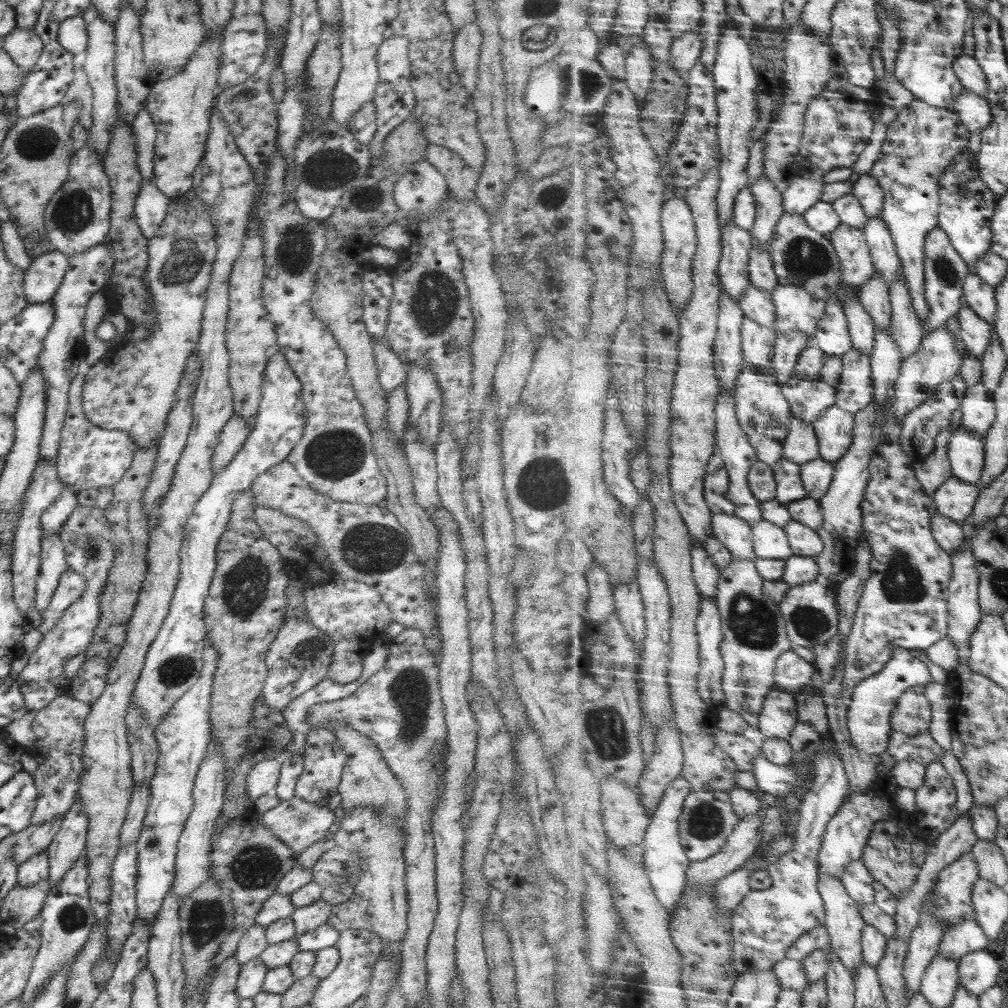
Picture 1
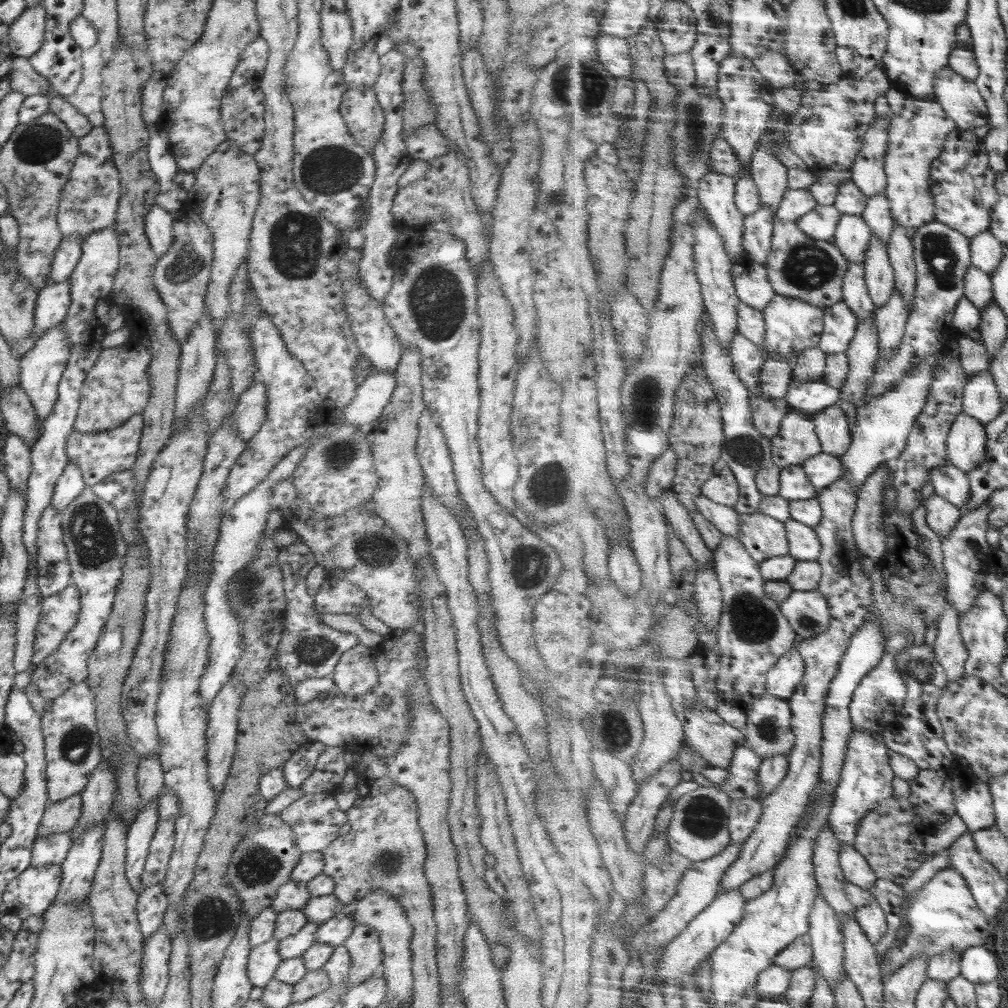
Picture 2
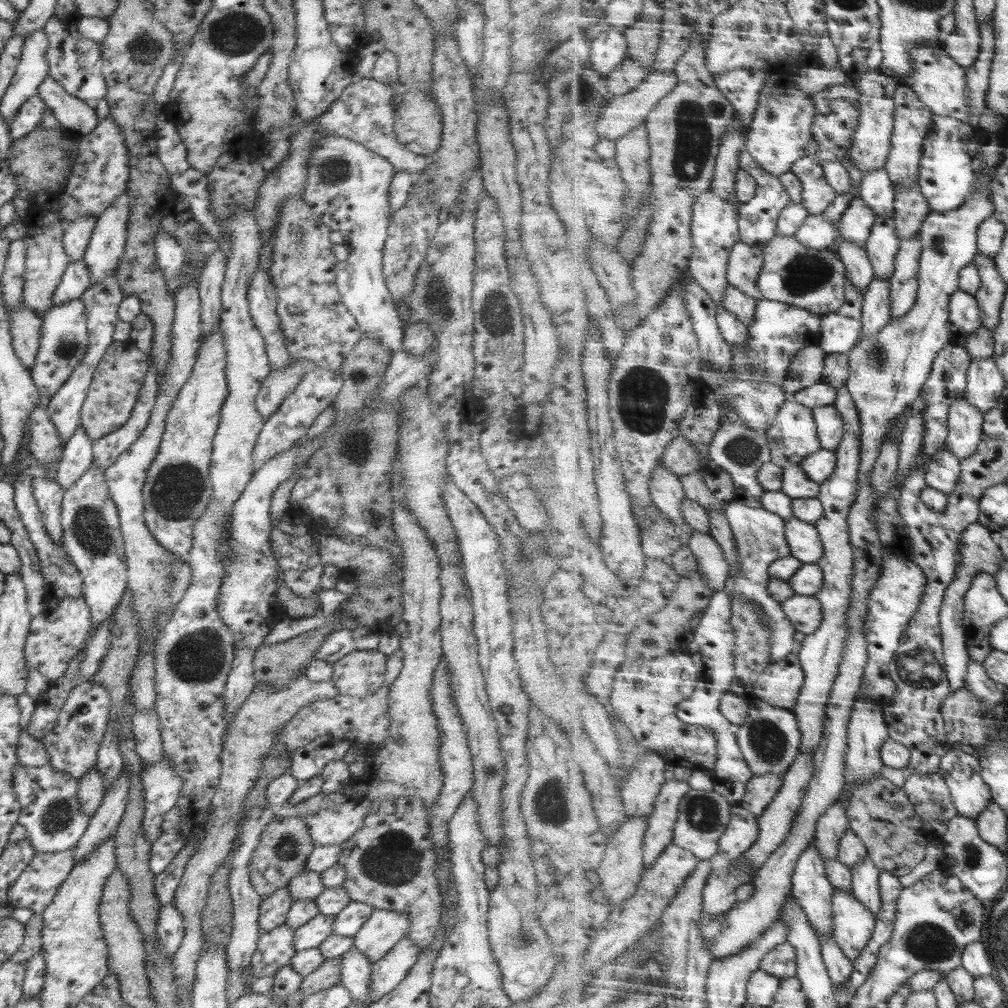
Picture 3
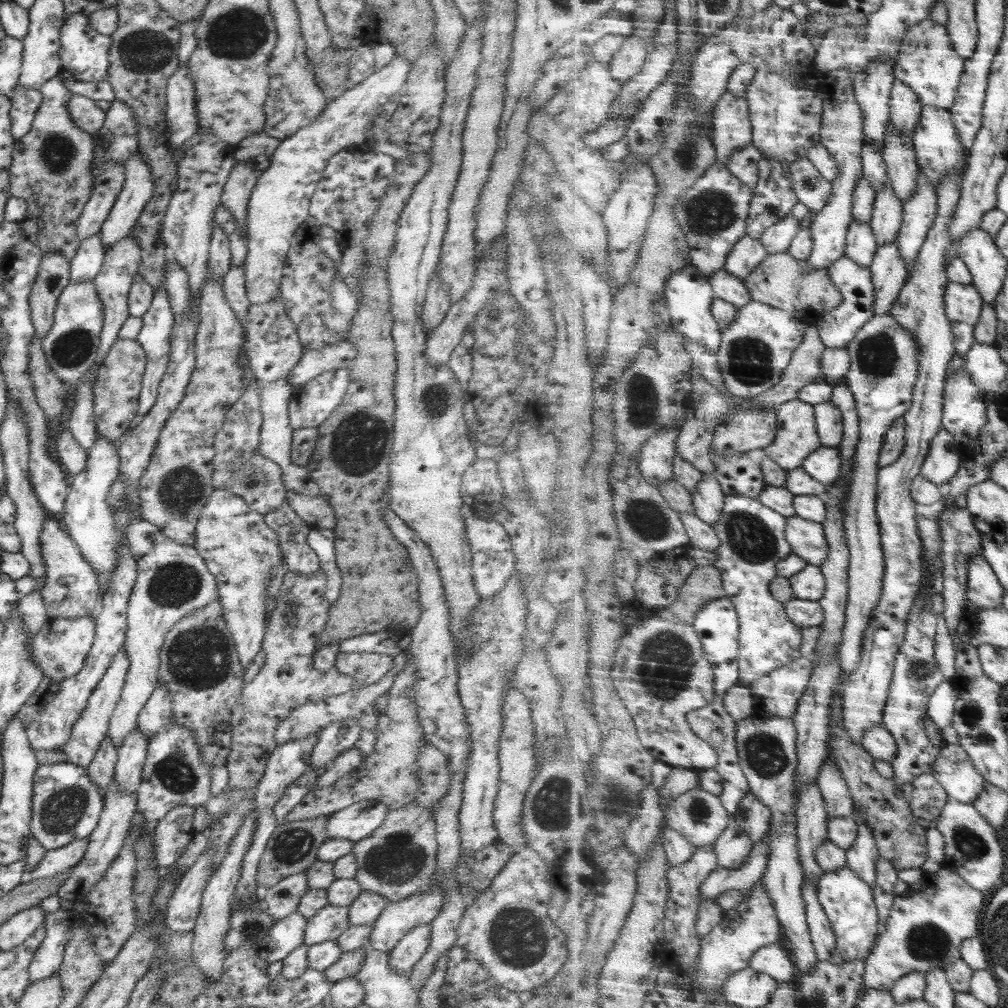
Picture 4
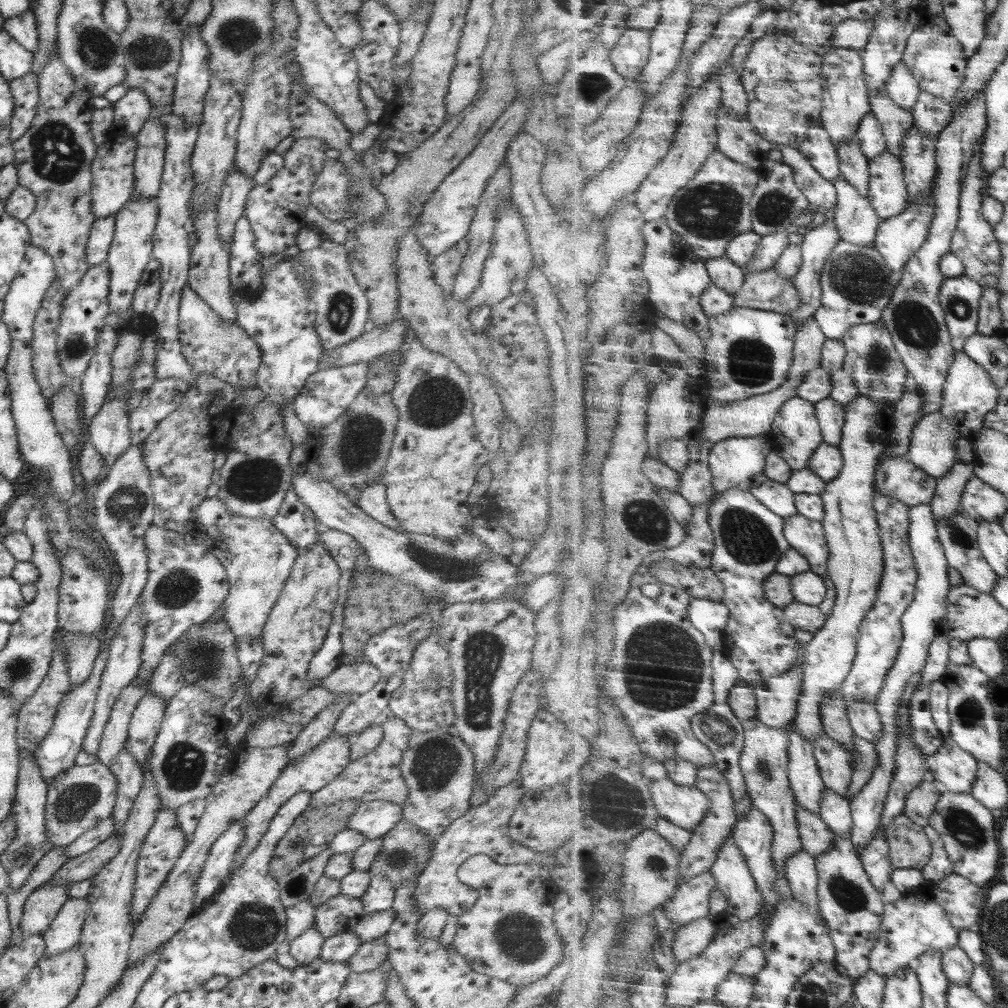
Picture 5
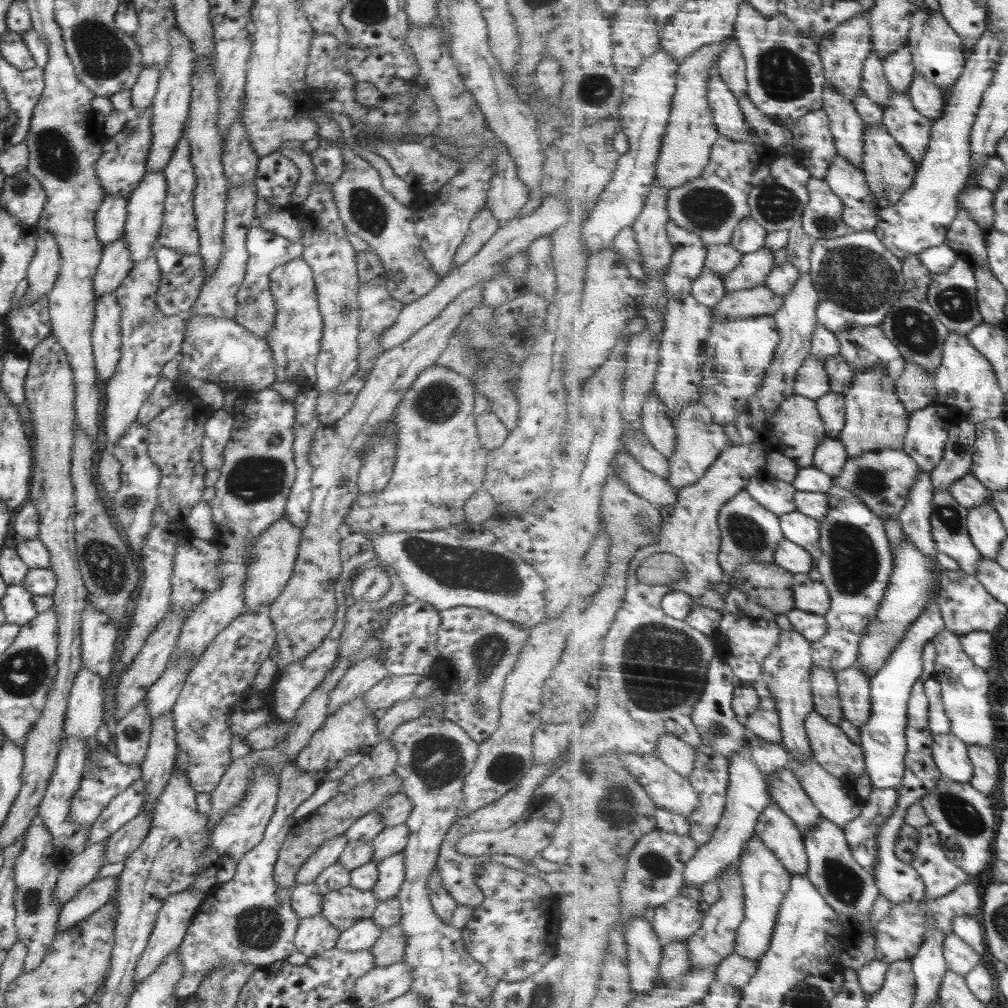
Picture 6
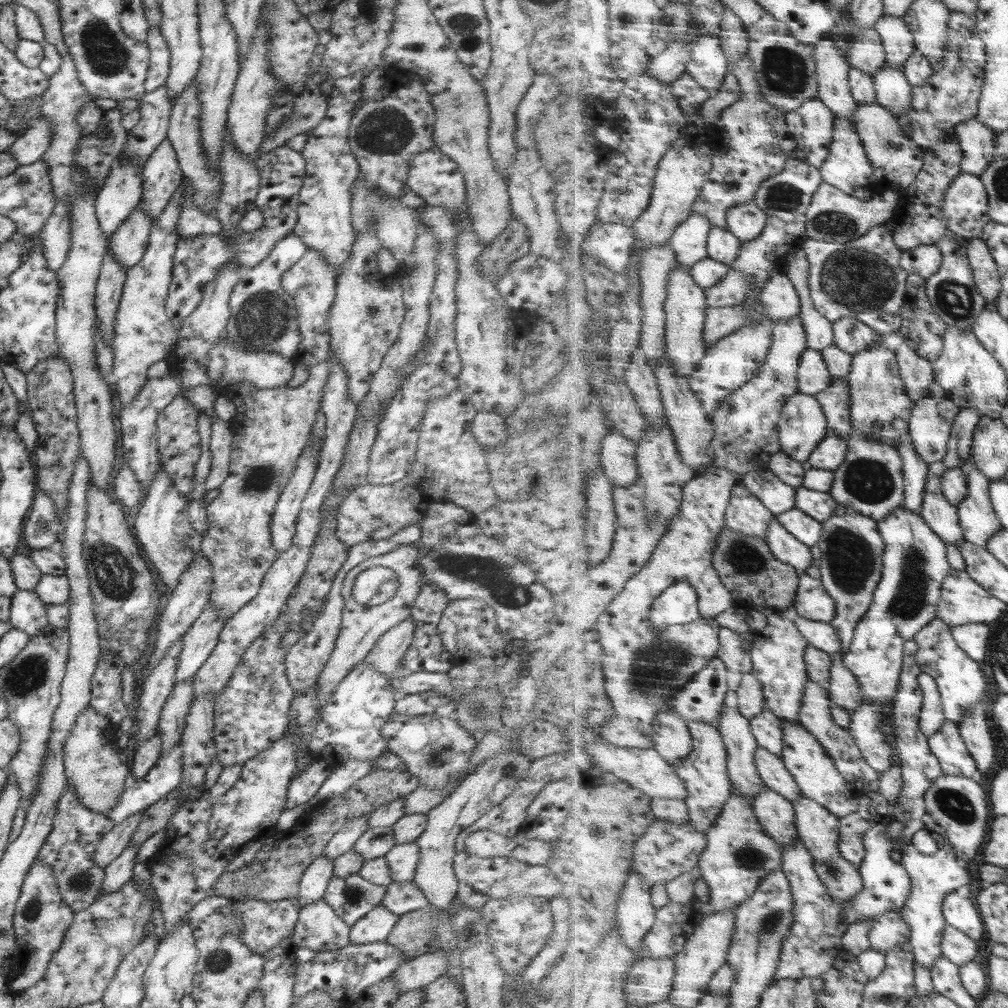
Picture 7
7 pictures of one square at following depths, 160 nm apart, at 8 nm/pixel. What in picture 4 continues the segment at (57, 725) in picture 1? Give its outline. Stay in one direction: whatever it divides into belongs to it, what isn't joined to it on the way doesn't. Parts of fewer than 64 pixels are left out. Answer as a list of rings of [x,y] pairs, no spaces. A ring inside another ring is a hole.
[[[125,647],[114,655],[110,666],[106,669],[104,676],[96,685],[94,690],[91,690],[87,705],[81,710],[77,716],[76,722],[72,725],[72,736],[70,740],[63,746],[64,754],[67,756],[67,762],[77,764],[87,768],[94,760],[94,755],[107,736],[109,722],[118,701],[125,683],[125,676],[129,667],[129,660],[125,651]]]

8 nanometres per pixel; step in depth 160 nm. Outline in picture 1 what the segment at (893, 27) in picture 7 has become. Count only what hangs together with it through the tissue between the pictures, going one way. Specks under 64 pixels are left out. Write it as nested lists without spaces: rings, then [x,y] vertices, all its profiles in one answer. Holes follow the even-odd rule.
[[[916,99],[908,106],[900,117],[889,127],[887,138],[883,146],[883,155],[869,172],[880,179],[887,195],[883,217],[887,220],[899,250],[908,284],[911,286],[911,295],[916,312],[920,315],[923,324],[931,318],[932,307],[927,299],[927,271],[924,261],[927,258],[927,240],[929,234],[939,227],[941,207],[941,180],[951,166],[955,165],[957,158],[967,150],[972,132],[964,125],[960,114],[953,108],[932,106],[923,100]]]

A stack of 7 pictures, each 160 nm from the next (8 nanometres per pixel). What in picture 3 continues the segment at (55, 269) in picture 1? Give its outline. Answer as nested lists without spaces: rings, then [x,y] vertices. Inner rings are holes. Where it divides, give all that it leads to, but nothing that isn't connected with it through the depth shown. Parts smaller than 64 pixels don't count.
[[[83,216],[64,225],[63,247],[68,259],[70,259],[70,263],[83,260],[96,221],[96,216]]]

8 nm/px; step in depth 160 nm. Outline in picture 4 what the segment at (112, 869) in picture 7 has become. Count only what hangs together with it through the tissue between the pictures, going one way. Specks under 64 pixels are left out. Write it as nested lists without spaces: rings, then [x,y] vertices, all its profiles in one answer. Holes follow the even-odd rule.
[[[58,909],[48,913],[45,925],[45,938],[28,968],[30,983],[44,980],[60,969],[64,962],[64,948],[68,942],[69,916],[71,910]]]

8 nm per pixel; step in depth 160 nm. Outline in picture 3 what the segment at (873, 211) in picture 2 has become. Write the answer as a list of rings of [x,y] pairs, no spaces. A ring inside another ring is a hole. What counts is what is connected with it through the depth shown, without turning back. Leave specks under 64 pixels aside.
[[[877,168],[866,174],[861,197],[875,209],[878,216],[893,216],[896,212],[896,186],[885,168]]]

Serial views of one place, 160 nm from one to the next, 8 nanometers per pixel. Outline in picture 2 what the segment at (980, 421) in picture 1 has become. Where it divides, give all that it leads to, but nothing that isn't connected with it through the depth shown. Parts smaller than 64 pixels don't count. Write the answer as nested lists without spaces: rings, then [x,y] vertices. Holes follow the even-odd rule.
[[[991,370],[968,378],[962,411],[985,425],[996,420],[1005,409],[1003,395]]]

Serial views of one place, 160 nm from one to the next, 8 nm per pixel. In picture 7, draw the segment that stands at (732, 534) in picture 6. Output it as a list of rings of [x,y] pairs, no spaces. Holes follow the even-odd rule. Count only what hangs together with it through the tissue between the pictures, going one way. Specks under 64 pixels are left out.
[[[744,482],[736,485],[732,491],[731,506],[727,510],[728,529],[767,541],[768,529],[774,519],[776,514]]]

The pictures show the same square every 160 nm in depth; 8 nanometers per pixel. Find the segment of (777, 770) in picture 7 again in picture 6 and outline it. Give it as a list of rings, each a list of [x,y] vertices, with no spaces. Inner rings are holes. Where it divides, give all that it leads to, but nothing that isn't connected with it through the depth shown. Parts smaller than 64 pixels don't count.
[[[785,768],[775,772],[768,776],[768,782],[776,802],[797,822],[804,835],[819,825],[823,818],[820,807],[816,806],[794,770]]]

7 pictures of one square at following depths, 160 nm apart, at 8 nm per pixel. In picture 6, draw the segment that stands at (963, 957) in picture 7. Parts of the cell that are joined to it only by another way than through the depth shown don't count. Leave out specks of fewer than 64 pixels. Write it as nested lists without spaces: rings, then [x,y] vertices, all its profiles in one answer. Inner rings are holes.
[[[948,935],[945,943],[945,954],[947,955],[947,962],[949,970],[952,970],[964,977],[968,977],[979,965],[986,955],[980,955],[972,945],[964,941],[962,937],[956,935]]]

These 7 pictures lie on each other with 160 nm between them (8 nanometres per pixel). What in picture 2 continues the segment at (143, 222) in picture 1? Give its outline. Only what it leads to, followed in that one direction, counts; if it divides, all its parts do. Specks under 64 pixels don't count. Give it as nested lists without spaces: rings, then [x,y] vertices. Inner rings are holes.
[[[154,203],[146,213],[144,228],[148,237],[152,251],[157,258],[162,258],[172,242],[173,214],[169,213],[156,203]]]

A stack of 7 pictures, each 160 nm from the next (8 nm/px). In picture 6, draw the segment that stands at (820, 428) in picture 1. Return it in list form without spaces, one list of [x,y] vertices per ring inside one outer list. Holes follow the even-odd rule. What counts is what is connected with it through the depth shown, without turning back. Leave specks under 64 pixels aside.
[[[831,391],[819,398],[818,402],[827,426],[827,436],[841,439],[841,434],[847,425],[847,393]]]

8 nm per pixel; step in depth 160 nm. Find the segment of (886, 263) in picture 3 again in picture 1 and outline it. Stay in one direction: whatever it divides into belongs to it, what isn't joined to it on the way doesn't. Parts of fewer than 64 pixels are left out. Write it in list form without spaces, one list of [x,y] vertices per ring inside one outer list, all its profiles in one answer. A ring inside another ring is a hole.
[[[876,270],[875,276],[863,286],[860,292],[861,301],[866,310],[875,318],[877,330],[890,328],[893,325],[893,302],[891,299],[891,285]]]

